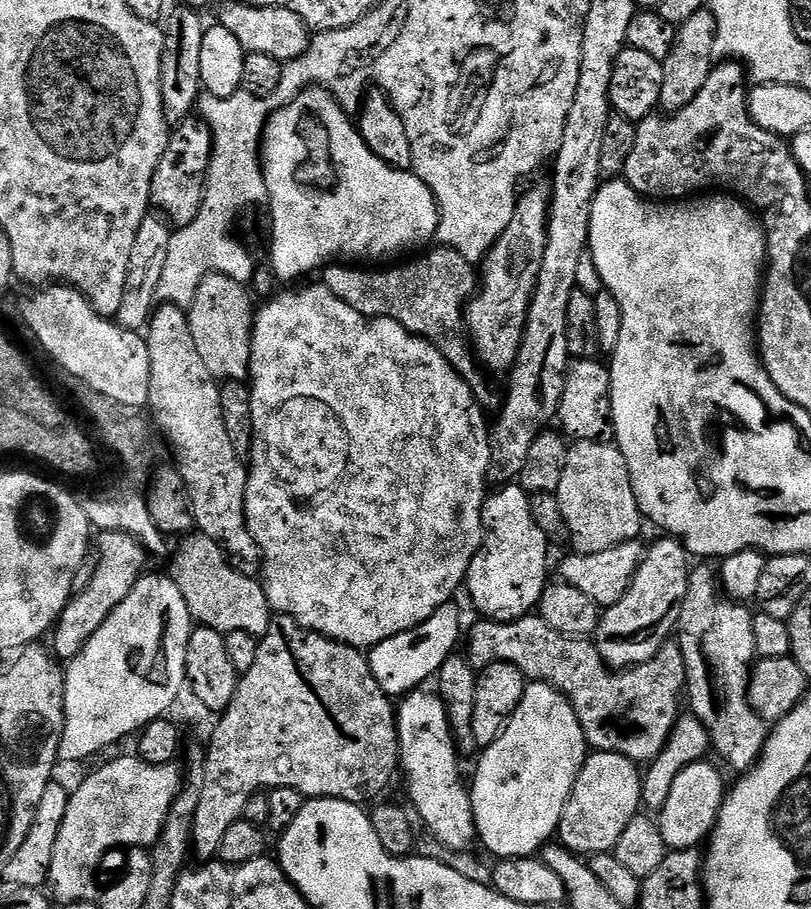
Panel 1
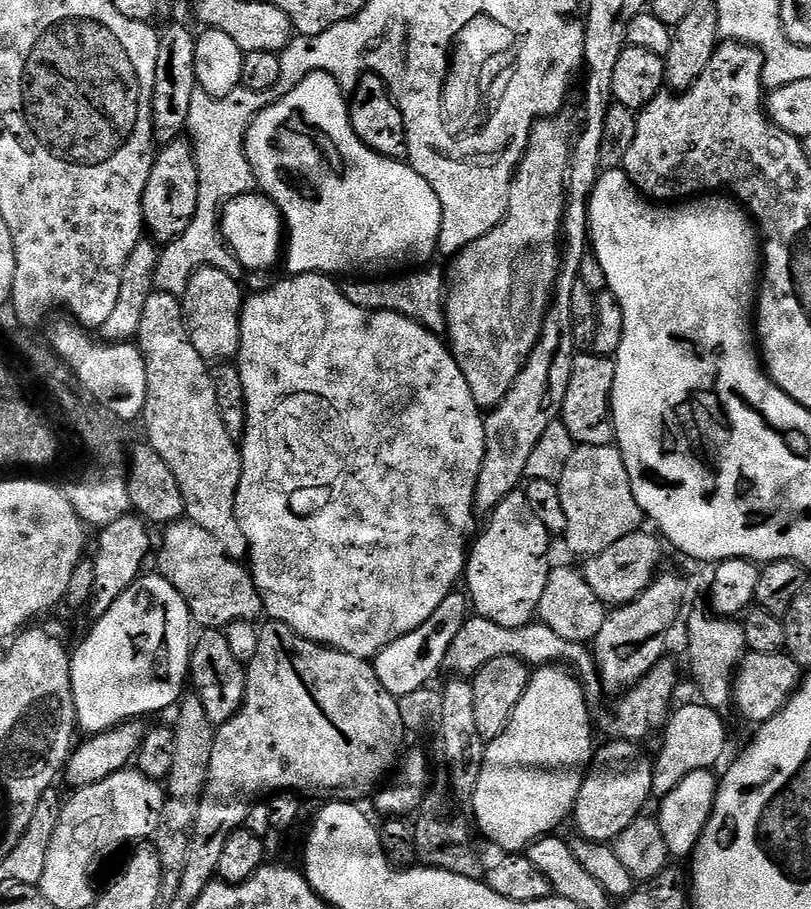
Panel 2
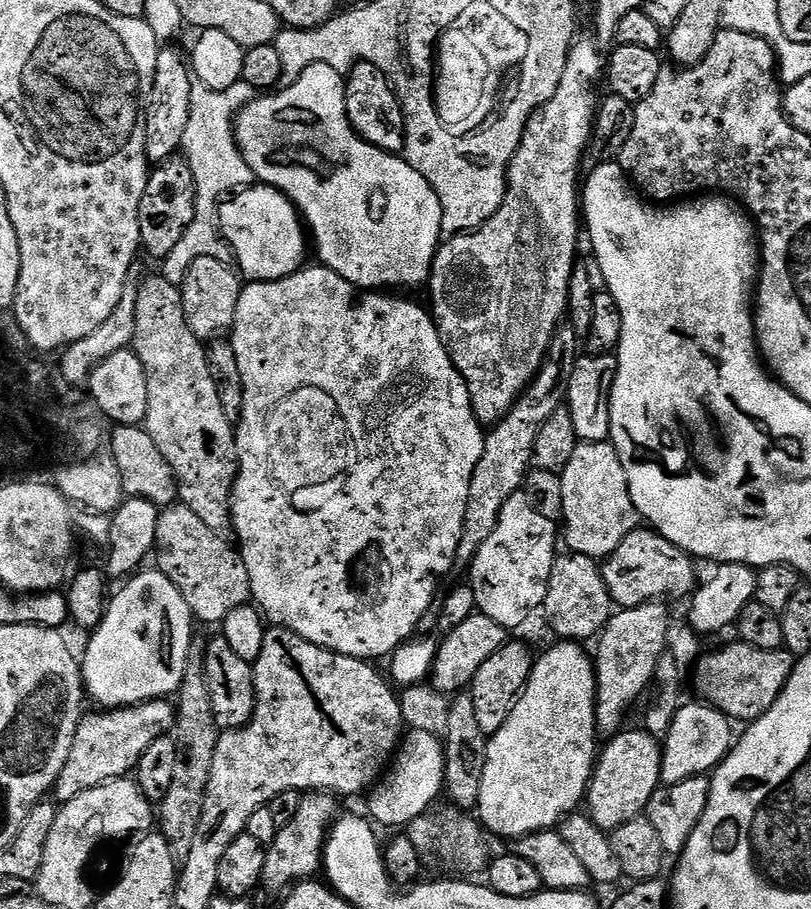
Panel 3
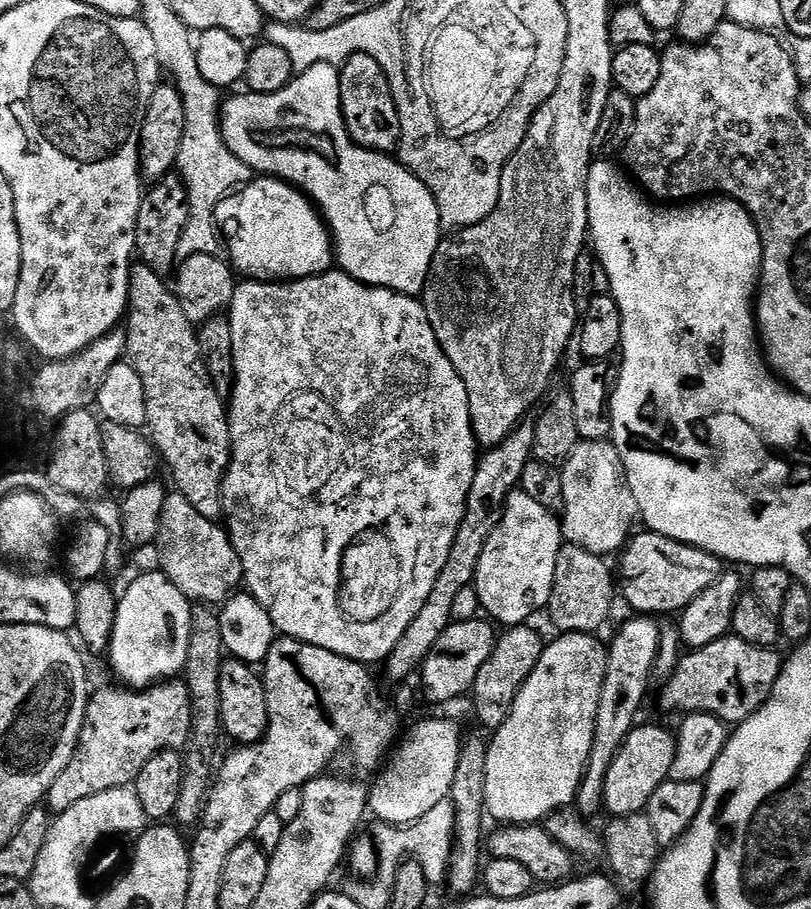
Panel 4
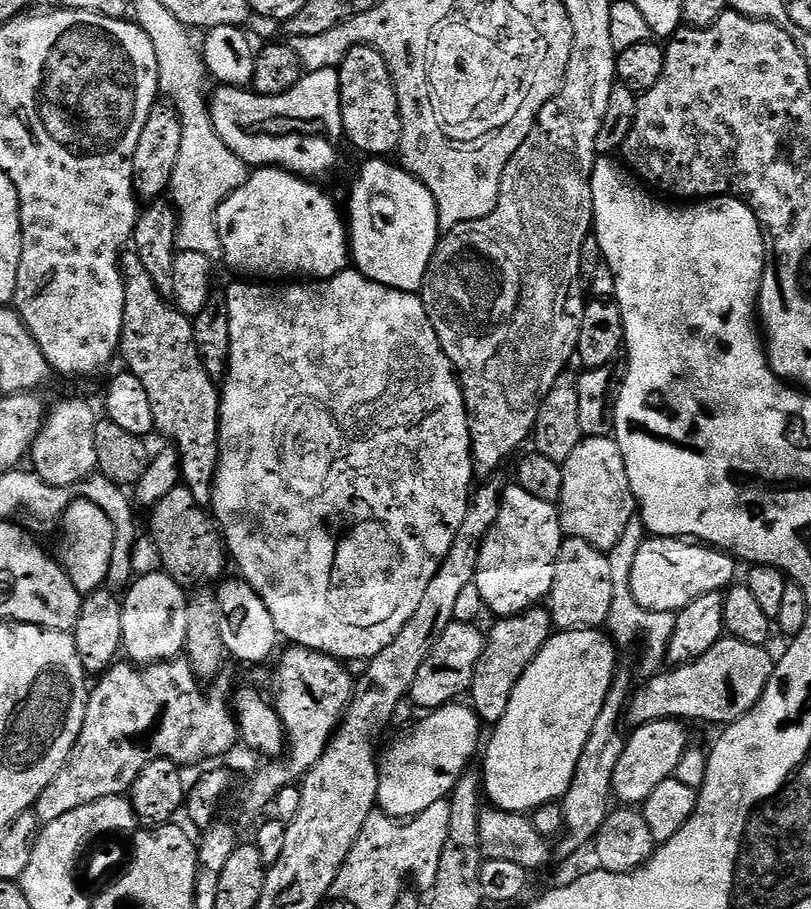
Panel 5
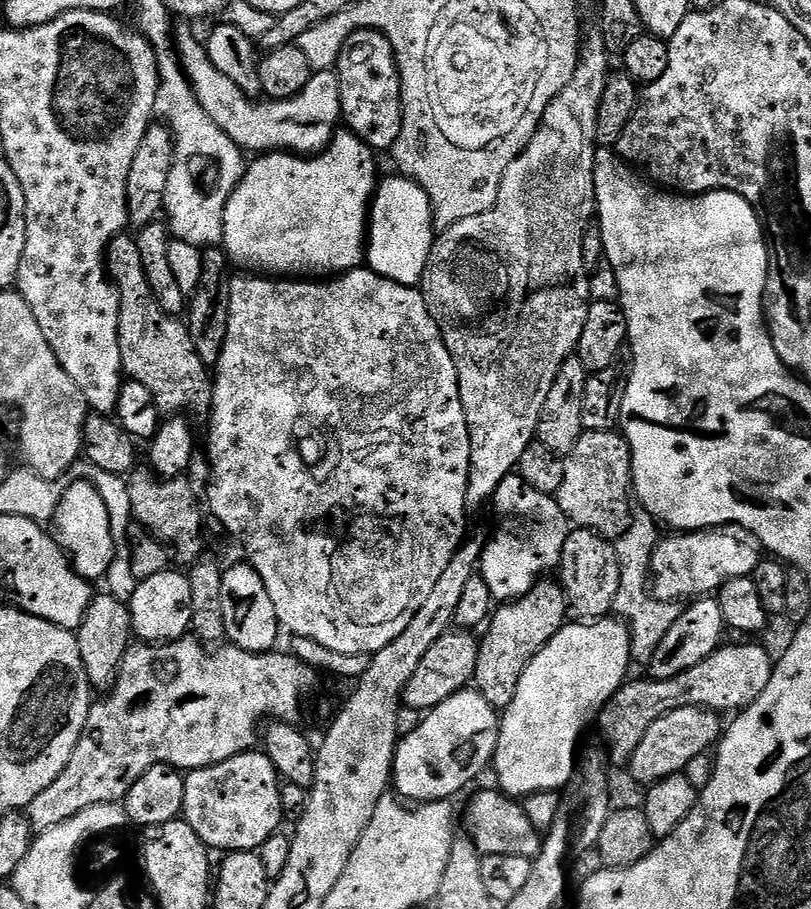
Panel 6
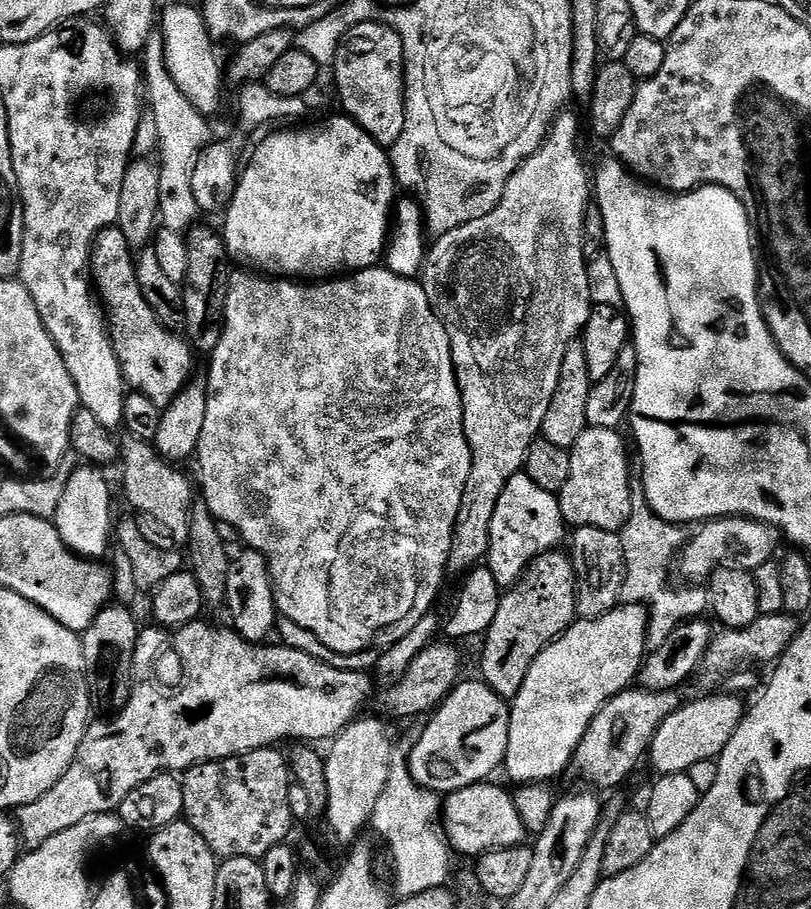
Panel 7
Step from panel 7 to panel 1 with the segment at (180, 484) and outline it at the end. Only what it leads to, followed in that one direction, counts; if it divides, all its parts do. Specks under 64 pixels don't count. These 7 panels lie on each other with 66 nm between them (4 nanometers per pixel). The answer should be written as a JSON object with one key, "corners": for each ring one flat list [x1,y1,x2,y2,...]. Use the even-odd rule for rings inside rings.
{"corners":[[199,530,185,535,179,542,181,544,177,548,175,545,170,556,170,575,178,590,182,590,182,598,186,598,193,621,199,627,213,628,225,634,245,632,257,638,264,636,274,613,268,604,263,583,255,576,234,570,218,542]]}

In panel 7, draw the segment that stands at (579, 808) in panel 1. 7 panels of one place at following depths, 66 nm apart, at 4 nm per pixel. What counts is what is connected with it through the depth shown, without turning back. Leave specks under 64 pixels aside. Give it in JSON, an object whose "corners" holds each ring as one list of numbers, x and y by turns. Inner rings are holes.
{"corners":[[723,694,724,696,704,696,701,700,692,700,681,703,674,714,670,714,658,726,648,747,647,763,652,763,653,773,665,776,687,772,694,762,716,760,724,752,724,748,734,736,734,730,744,721,746,704,736,694]]}

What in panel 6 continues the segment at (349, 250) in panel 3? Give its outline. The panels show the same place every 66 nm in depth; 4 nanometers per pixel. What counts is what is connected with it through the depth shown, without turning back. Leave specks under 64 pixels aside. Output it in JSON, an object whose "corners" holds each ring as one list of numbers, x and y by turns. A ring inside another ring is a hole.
{"corners":[[177,27,174,32,174,48,178,53,179,67,183,68,184,75,188,77,198,102,202,102,210,122,214,122,214,126,218,126,218,130,222,130,222,134,245,153,319,154,336,135,342,117,340,78,335,71,316,72,299,96,256,104,260,102,238,90,238,86,234,86,234,82,230,82,226,74,218,74,218,70,214,70,214,62,210,62,207,47,202,43,201,37,199,40,186,29],[392,174,389,180,381,179,368,213,367,267,382,278,415,288,424,277,433,239,432,207,426,190,399,174]]}

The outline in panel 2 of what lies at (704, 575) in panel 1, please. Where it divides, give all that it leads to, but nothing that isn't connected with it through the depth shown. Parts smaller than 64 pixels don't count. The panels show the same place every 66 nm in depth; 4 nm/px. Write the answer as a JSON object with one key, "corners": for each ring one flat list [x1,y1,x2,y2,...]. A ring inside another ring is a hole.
{"corners":[[711,611,696,612,688,620,688,664,696,679,699,699,709,708,724,710,732,704,732,677,745,654,744,625,732,618,713,614]]}

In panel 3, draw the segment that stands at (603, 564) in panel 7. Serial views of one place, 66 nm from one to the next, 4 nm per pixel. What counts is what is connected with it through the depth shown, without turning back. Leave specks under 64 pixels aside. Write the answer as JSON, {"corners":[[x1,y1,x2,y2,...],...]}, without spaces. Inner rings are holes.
{"corners":[[575,554,557,555,550,570,542,616,564,642,585,642,599,637,614,615,614,605,601,565,593,557]]}

